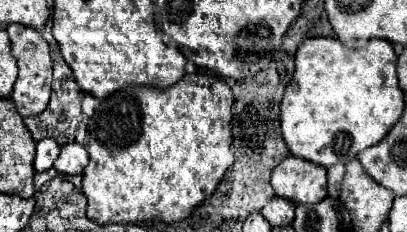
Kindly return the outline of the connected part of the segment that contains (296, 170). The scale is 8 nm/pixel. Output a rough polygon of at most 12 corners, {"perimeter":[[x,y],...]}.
{"perimeter":[[286,156],[274,192],[296,204],[326,198],[326,170]]}

